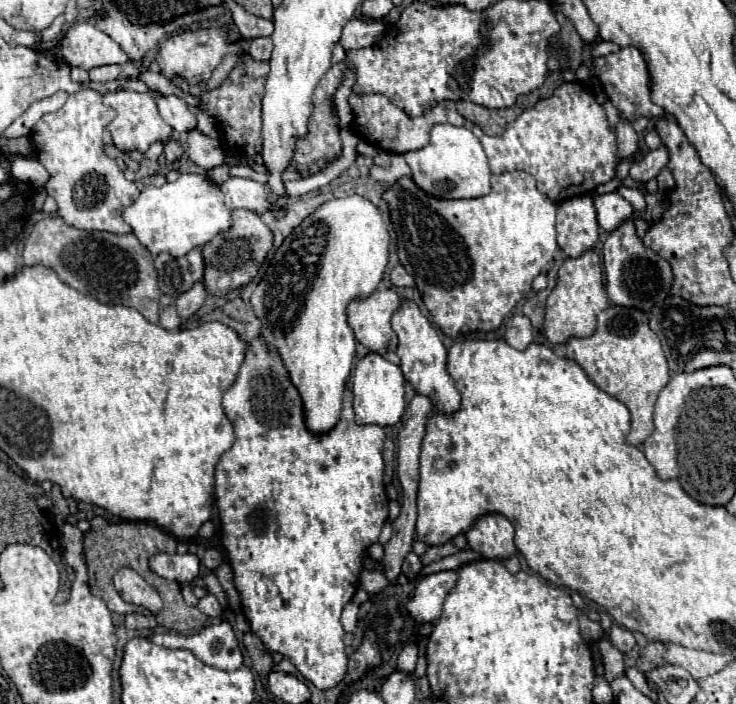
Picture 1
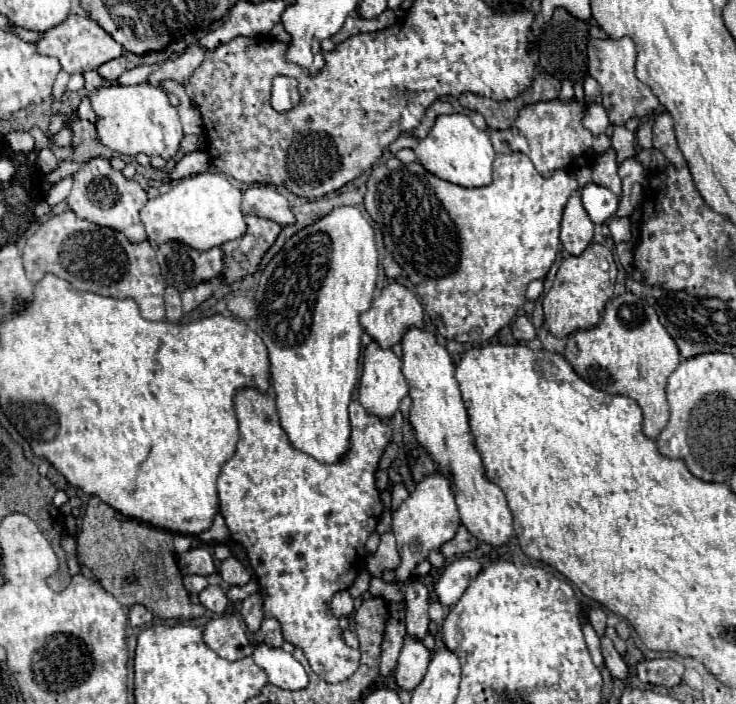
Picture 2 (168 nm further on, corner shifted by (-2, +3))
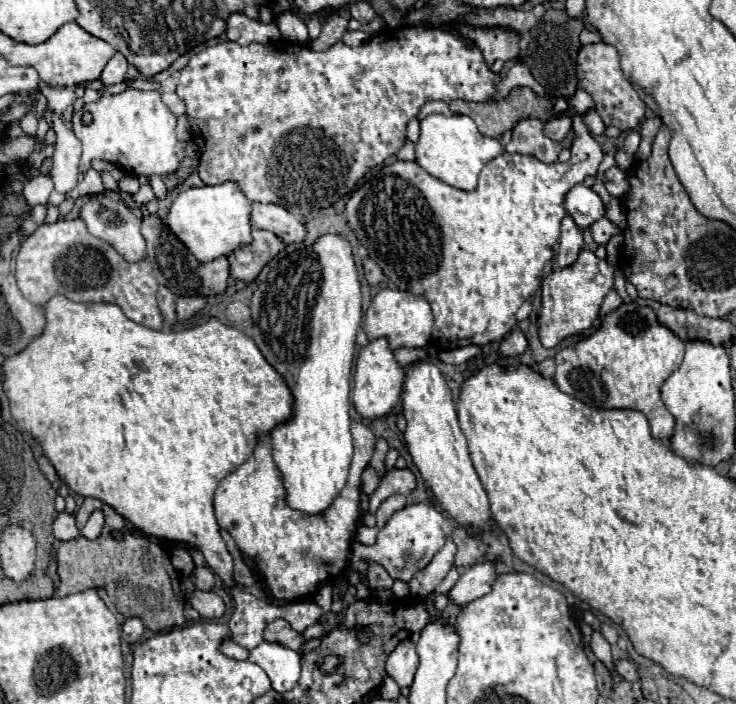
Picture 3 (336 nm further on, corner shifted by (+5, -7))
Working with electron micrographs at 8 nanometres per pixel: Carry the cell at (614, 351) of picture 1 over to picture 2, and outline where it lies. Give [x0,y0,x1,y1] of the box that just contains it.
[565,292,681,440]

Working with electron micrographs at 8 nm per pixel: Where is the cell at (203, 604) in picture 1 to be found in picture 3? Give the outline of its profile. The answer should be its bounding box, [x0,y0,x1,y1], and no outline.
[188,590,224,620]

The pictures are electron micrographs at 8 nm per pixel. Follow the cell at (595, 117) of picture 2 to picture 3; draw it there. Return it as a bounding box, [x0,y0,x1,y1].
[346,116,604,350]

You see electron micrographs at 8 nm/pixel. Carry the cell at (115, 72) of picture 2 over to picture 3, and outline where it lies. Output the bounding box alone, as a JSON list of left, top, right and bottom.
[100,52,128,86]

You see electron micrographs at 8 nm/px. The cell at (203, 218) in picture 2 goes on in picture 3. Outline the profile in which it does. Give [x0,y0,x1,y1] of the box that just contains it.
[166,182,250,262]

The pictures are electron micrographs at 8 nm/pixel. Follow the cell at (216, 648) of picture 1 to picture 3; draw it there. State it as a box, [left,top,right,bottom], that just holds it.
[220,636,248,660]

